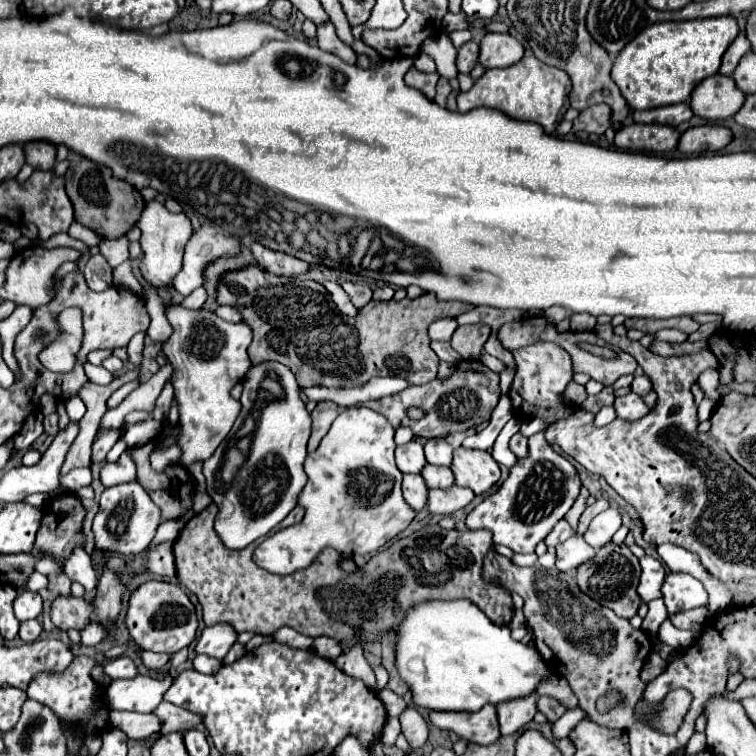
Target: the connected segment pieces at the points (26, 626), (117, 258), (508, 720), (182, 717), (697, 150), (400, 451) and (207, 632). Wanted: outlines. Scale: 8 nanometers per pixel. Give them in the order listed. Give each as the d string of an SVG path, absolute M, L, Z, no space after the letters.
M27 620L27 622L21 624L19 638L23 642L35 642L41 636L41 632L43 632L43 628L41 628L41 624L37 620Z
M121 236L121 238L113 238L113 240L107 240L107 238L103 238L101 240L101 244L99 244L99 248L101 248L101 254L105 256L105 260L113 266L113 264L121 264L121 262L125 262L127 258L129 258L129 240L127 240L127 236Z
M531 692L529 696L523 696L521 700L505 700L505 704L497 706L501 734L509 736L509 734L521 730L527 722L533 720L535 712L537 712L535 692Z
M161 702L153 714L161 720L161 734L169 732L187 732L191 728L199 728L203 720L179 706L173 706L169 702Z
M693 126L679 138L677 150L683 154L707 154L725 148L731 142L731 130L723 126Z
M411 440L411 442L407 442L405 446L397 446L397 450L395 450L395 460L397 460L397 468L399 468L401 472L419 474L421 468L427 464L425 452L423 452L423 442Z
M215 624L211 628L203 628L195 652L223 660L229 648L235 644L235 640L237 632L229 624Z

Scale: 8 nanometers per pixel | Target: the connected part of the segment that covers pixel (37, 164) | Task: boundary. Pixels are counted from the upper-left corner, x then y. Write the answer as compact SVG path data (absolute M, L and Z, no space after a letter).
M31 142L23 146L25 160L35 170L53 170L57 148L49 142Z

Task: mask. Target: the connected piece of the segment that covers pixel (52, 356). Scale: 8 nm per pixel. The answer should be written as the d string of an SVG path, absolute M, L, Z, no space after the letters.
M67 308L59 312L57 324L61 334L55 342L41 350L39 362L51 372L69 372L75 366L75 356L81 348L83 326L81 326L81 310Z

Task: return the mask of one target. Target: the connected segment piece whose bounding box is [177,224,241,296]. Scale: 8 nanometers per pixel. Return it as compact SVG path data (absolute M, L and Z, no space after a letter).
M203 224L185 246L183 270L177 274L177 292L189 296L195 288L205 284L205 268L217 258L235 258L239 254L239 240L217 232L213 226Z

